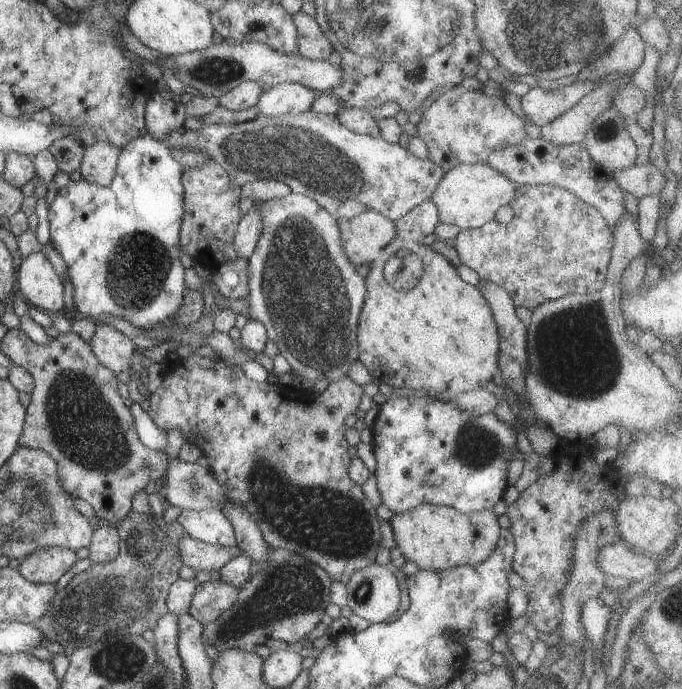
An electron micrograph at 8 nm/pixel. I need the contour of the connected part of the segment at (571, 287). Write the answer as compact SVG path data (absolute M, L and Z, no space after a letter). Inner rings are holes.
M535 184L518 185L515 189L514 197L510 200L508 205L513 211L513 215L511 216L511 220L506 224L501 224L501 222L492 219L485 222L485 224L481 224L479 228L460 230L453 242L461 265L465 265L466 267L471 268L471 270L474 270L480 280L487 280L487 282L499 286L499 288L509 295L514 306L523 306L523 308L527 308L527 310L530 311L537 308L537 305L540 305L545 301L550 301L566 294L594 293L595 291L601 290L606 279L606 270L614 242L611 228L609 228L605 219L595 207L588 205L576 194L573 194L570 190L564 189L563 187Z

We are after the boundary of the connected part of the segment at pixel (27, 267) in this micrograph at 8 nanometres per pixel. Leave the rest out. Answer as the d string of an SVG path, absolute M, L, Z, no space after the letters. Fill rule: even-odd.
M41 252L21 258L15 290L26 304L50 315L64 306L61 280Z

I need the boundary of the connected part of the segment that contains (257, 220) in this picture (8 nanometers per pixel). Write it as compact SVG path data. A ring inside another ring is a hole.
M252 206L240 219L234 231L231 246L235 250L235 259L248 260L253 253L257 238L261 233L261 214L259 208Z

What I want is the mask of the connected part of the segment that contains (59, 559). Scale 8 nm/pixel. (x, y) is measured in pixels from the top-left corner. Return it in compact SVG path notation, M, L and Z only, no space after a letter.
M57 546L35 550L17 566L17 573L31 584L54 584L77 562L73 551Z

